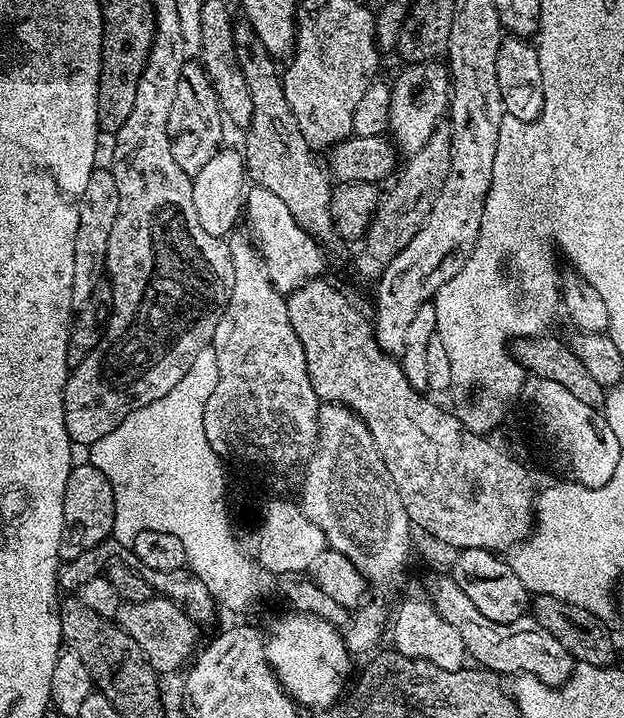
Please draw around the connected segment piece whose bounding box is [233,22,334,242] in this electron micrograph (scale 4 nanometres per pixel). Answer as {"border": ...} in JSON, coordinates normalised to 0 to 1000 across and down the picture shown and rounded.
{"border":[[[385,31],[373,42],[381,96],[399,125],[402,160],[394,169],[397,185],[391,189],[388,216],[394,245],[405,258],[446,270],[470,299],[470,306],[489,323],[513,337],[534,333],[535,319],[529,298],[534,258],[518,233],[506,230],[502,208],[495,206],[471,159],[458,142],[450,102],[442,100],[444,85],[420,64],[413,47],[396,31]]]}

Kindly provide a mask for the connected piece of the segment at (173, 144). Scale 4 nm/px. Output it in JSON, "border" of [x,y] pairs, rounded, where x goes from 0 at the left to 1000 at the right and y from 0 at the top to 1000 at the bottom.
{"border":[[[296,88],[285,109],[285,125],[279,131],[279,142],[269,166],[269,191],[272,192],[272,214],[279,214],[279,226],[285,226],[285,237],[313,247],[330,226],[343,220],[356,206],[353,194],[359,189],[351,136],[327,95],[319,88]]]}

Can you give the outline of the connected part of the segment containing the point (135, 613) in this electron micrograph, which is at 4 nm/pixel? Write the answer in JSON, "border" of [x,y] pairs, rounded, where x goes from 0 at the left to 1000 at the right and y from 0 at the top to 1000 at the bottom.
{"border":[[[250,827],[234,838],[194,840],[192,851],[183,862],[192,870],[192,876],[208,883],[215,894],[221,894],[221,905],[228,905],[231,918],[253,939],[282,936],[296,923],[295,930],[316,907],[316,870],[309,869],[282,837],[269,836],[264,830]]]}

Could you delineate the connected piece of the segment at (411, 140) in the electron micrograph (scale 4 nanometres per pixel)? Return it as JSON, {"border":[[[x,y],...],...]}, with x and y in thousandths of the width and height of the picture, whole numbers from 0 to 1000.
{"border":[[[705,86],[652,91],[627,116],[627,145],[623,185],[630,196],[647,210],[659,214],[673,210],[688,195],[689,187],[716,157],[716,131],[721,107],[716,93]]]}

